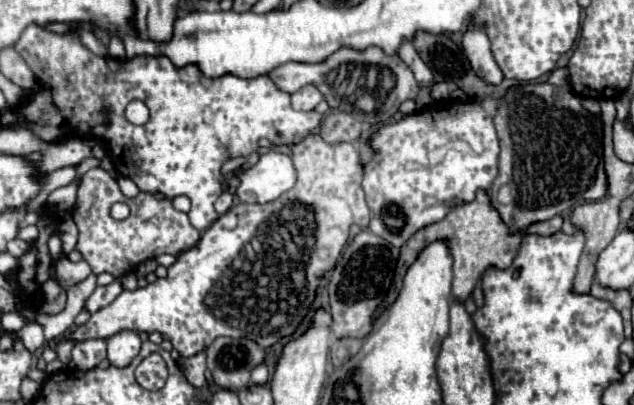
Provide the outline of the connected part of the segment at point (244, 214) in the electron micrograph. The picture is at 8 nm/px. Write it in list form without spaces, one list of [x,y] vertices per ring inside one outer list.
[[[314,132],[308,134],[308,138],[292,144],[290,150],[294,166],[298,170],[298,180],[292,190],[284,192],[278,200],[268,204],[236,204],[232,208],[232,212],[236,214],[236,226],[232,230],[224,228],[220,222],[214,222],[194,248],[182,252],[176,258],[176,262],[168,268],[166,278],[158,278],[154,284],[148,284],[146,288],[138,288],[134,292],[122,292],[112,304],[104,306],[104,310],[94,312],[84,326],[78,326],[70,340],[58,344],[58,360],[62,364],[70,364],[74,342],[90,338],[110,338],[120,330],[148,334],[160,332],[164,340],[172,342],[182,358],[198,354],[200,350],[204,350],[202,346],[208,346],[218,336],[250,338],[264,348],[292,336],[314,304],[320,278],[334,268],[338,256],[342,254],[342,248],[350,238],[350,226],[358,224],[360,228],[366,228],[370,222],[370,210],[362,190],[364,164],[360,162],[354,144],[342,142],[332,146]]]

